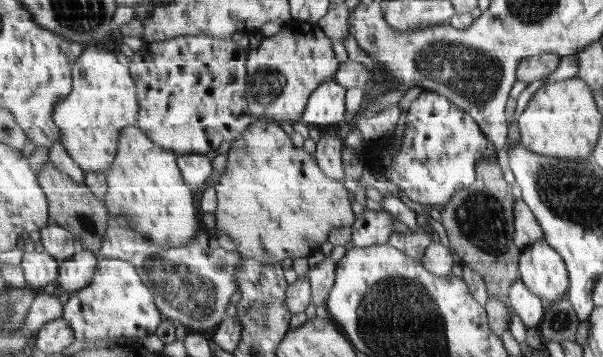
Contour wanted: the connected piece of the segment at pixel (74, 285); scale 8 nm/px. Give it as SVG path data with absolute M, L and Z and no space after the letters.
M80 247L71 260L60 263L58 283L64 290L69 292L70 296L89 286L91 279L97 272L100 259L93 250L85 250Z

